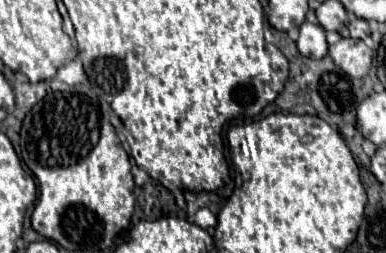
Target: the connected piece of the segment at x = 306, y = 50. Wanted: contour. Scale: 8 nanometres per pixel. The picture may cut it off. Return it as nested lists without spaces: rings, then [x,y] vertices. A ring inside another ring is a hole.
[[[304,22],[300,26],[300,36],[298,36],[298,50],[300,54],[308,58],[322,58],[328,54],[328,44],[324,36],[324,28],[318,24]]]

